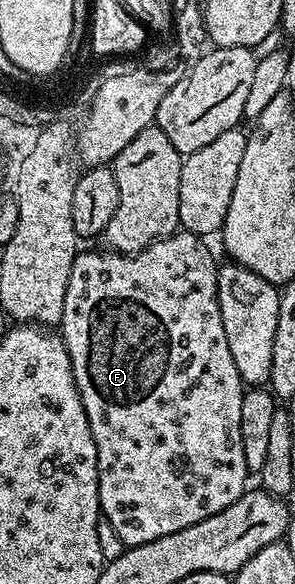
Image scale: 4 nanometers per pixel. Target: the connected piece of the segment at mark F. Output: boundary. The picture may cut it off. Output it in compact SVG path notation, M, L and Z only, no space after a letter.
M179 229L167 238L162 238L159 242L153 242L148 248L144 248L135 254L120 254L117 250L101 248L102 250L83 249L76 256L72 264L72 276L68 276L68 292L64 292L64 316L60 323L60 333L62 343L68 348L68 356L72 360L72 372L76 380L76 388L80 392L80 400L84 404L84 412L88 416L88 424L92 428L92 440L96 440L96 460L98 461L98 508L101 517L120 536L123 547L139 546L148 544L152 540L160 540L160 536L172 536L172 532L180 532L184 528L192 528L192 524L200 524L200 520L208 520L208 516L216 516L228 508L228 504L235 502L240 495L246 493L248 483L248 471L244 460L244 440L240 440L240 404L244 393L244 383L240 374L236 370L235 361L232 360L231 349L228 348L228 339L224 334L224 323L221 320L220 300L217 298L217 274L219 263L214 263L214 254L206 247L207 239L197 234L190 234L187 230Z

